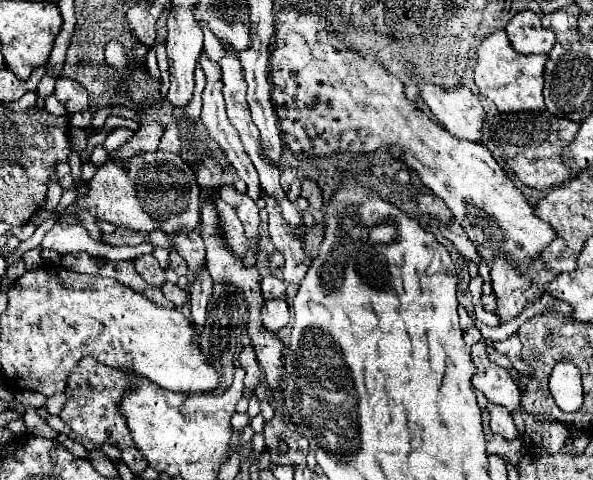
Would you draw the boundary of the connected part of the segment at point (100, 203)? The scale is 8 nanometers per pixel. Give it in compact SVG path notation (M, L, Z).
M155 151L155 153L135 153L131 159L109 159L97 169L97 175L93 175L93 179L87 185L89 185L89 195L83 201L79 201L79 207L69 207L67 211L79 213L79 221L91 233L91 237L93 237L95 219L109 221L115 227L127 227L133 231L149 233L149 231L161 229L173 237L181 231L193 231L199 225L201 199L199 199L197 179L191 167L175 153Z

